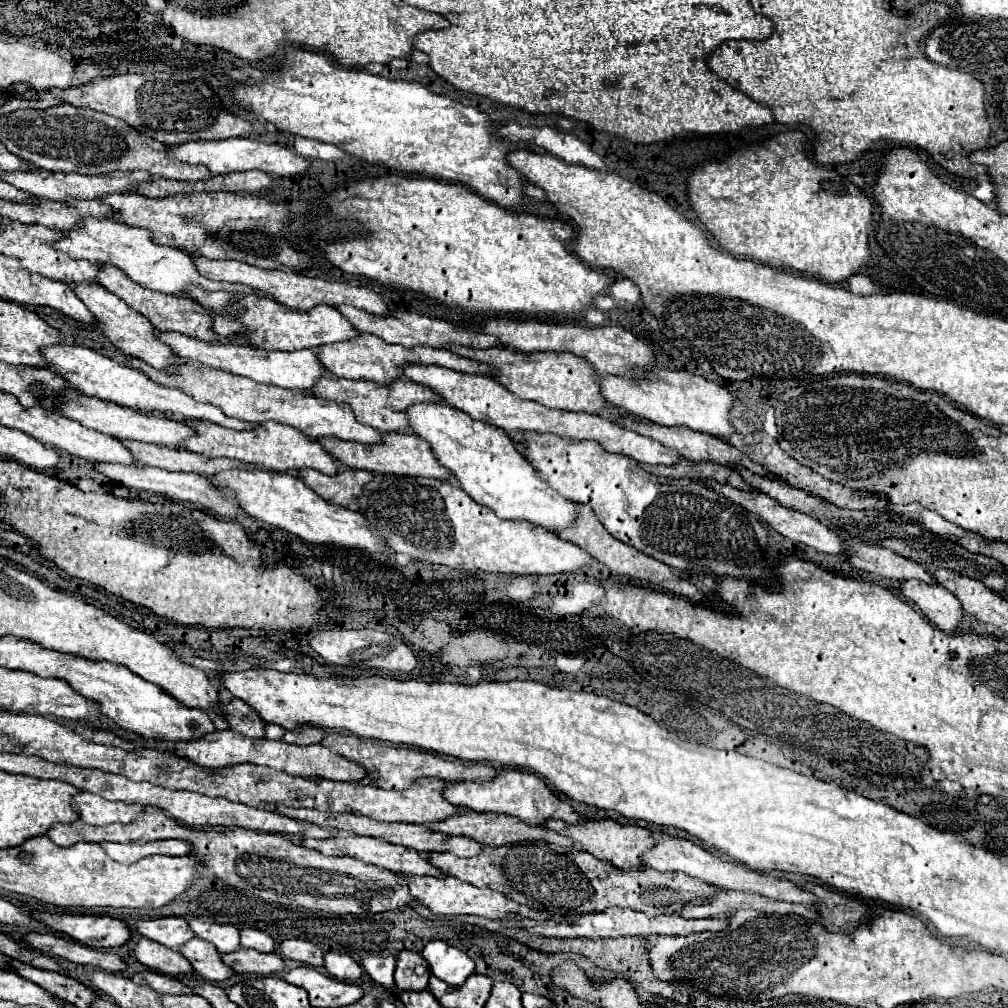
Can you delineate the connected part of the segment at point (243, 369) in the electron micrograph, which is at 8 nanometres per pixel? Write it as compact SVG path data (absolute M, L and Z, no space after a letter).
M155 331L159 339L167 341L167 345L181 357L193 363L201 363L207 367L215 367L221 371L227 371L231 375L243 375L249 377L257 383L269 383L293 391L313 391L315 383L329 375L325 365L319 361L317 353L313 349L301 349L301 351L265 351L265 349L255 349L249 345L223 345L223 343L205 343L193 337L187 337L183 333L175 331Z

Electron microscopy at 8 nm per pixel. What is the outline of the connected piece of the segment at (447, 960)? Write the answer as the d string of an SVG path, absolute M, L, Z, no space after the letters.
M429 941L421 955L427 959L431 973L453 987L463 985L465 979L475 973L473 959L443 941Z

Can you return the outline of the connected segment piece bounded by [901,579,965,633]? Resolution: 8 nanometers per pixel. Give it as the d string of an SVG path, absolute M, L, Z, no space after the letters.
M911 579L901 583L905 597L917 603L917 607L945 633L955 633L963 621L963 607L959 599L941 585L927 585L923 581Z

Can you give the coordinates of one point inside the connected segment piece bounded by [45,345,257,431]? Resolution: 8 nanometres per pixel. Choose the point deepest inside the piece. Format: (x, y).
(90, 372)

